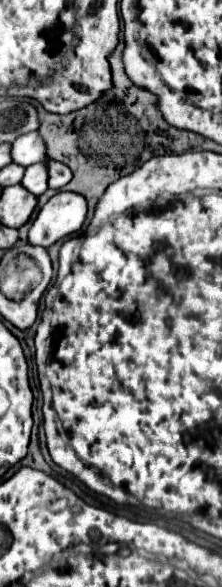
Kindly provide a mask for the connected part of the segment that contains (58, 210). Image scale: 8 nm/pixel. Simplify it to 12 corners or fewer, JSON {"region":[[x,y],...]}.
{"region":[[58,192],[38,212],[28,242],[48,248],[78,232],[88,202]]}

